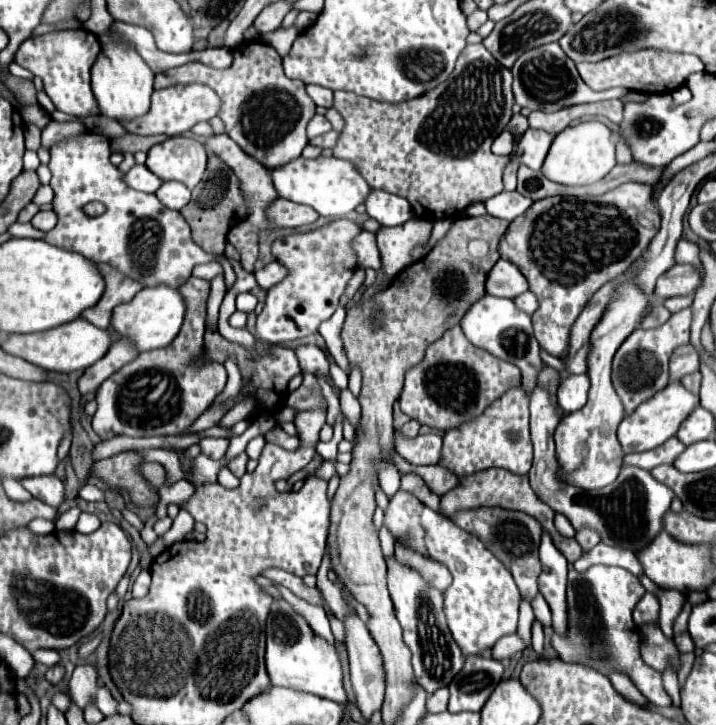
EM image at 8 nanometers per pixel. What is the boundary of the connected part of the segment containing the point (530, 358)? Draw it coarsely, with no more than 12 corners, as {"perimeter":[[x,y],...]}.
{"perimeter":[[480,297],[460,319],[476,347],[512,361],[528,395],[542,371],[530,317]]}

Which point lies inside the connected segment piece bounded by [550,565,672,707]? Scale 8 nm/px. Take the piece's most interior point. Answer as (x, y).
(601, 634)

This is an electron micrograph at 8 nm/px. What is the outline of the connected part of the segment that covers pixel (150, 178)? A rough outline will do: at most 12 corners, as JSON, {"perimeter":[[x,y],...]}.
{"perimeter":[[134,165],[124,173],[130,189],[156,193],[162,181],[146,165]]}

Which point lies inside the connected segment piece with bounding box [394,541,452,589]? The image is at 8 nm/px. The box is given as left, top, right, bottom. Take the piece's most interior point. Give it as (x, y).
(437, 574)

